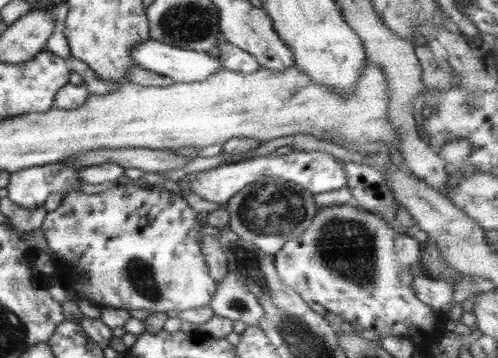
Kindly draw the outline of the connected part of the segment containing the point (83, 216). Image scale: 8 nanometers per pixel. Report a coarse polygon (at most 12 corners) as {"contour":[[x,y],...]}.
{"contour":[[165,187],[71,192],[41,231],[99,307],[175,314],[218,288]]}

